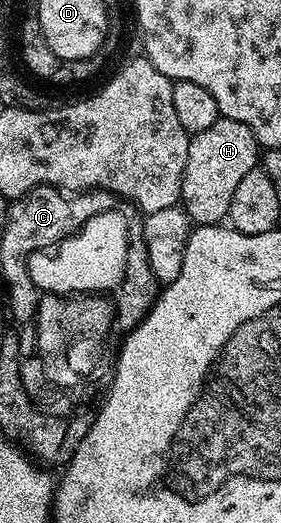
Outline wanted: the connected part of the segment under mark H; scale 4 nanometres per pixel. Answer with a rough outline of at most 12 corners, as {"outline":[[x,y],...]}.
{"outline":[[219,117],[193,135],[180,205],[219,225],[259,165],[252,128]]}

